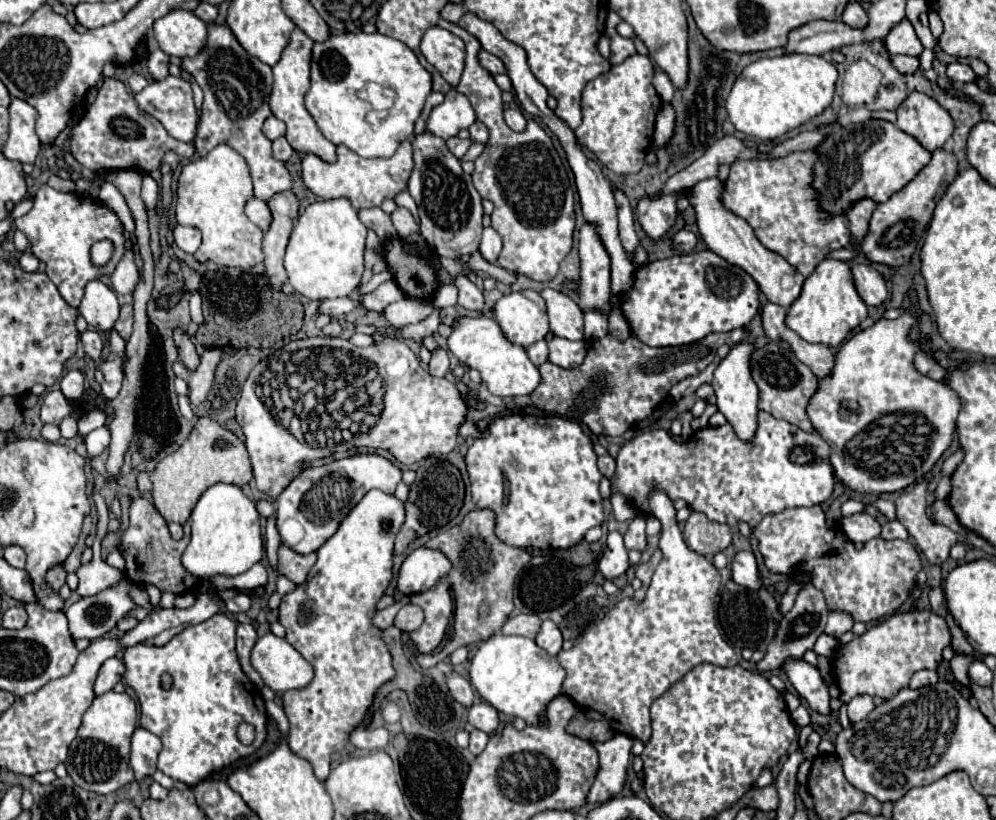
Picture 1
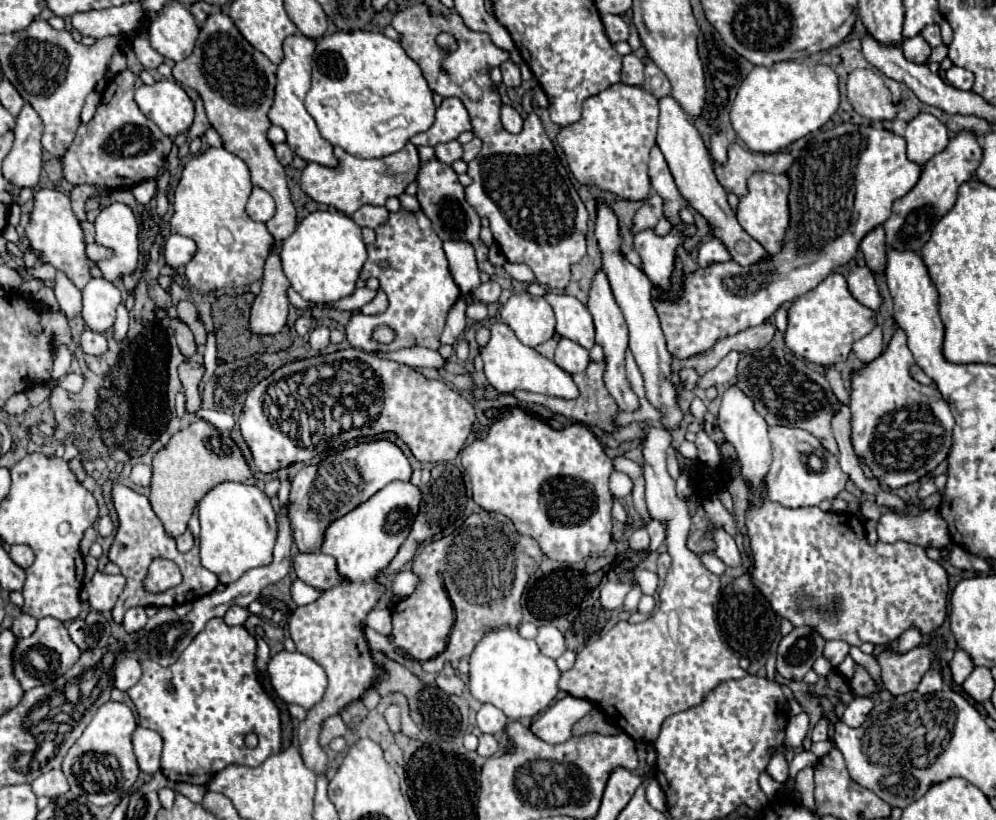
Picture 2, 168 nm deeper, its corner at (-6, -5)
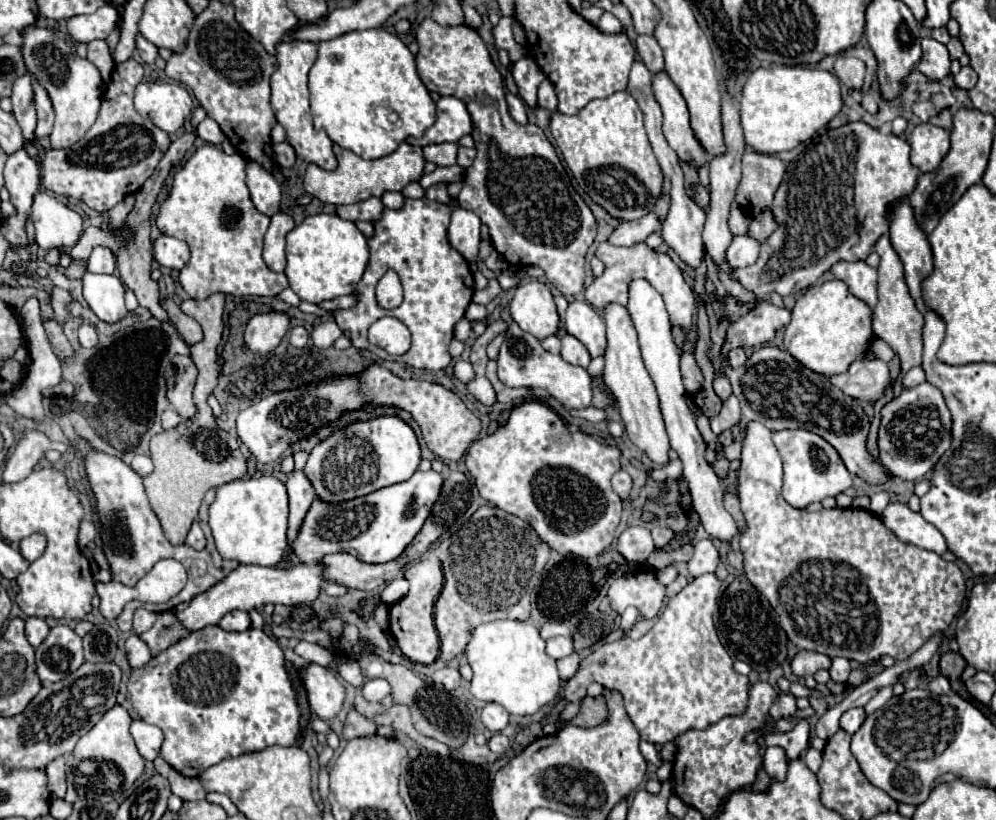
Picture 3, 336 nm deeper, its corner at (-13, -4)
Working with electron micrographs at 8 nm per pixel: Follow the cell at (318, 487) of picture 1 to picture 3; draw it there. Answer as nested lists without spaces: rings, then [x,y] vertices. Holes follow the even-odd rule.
[[[379,415],[379,417],[367,419],[367,421],[355,421],[339,431],[333,431],[327,439],[317,443],[307,459],[305,475],[313,483],[317,495],[321,499],[339,503],[345,499],[355,499],[355,497],[373,493],[381,487],[389,487],[389,485],[407,481],[417,471],[419,459],[421,459],[421,447],[419,447],[415,431],[397,415]]]

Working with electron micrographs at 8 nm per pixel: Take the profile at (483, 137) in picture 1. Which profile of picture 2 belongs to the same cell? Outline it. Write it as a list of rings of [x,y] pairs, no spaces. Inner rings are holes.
[[[474,138],[472,142],[464,144],[464,156],[462,156],[462,160],[470,162],[470,160],[480,152],[480,148],[482,148],[482,140],[480,140],[480,138]]]

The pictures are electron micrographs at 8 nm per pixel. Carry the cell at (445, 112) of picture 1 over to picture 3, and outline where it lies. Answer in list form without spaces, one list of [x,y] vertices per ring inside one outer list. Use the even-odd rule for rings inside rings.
[[[441,97],[437,101],[435,123],[423,133],[423,137],[407,137],[405,141],[411,145],[433,145],[433,143],[457,143],[463,135],[473,131],[469,111],[463,101],[457,97]]]

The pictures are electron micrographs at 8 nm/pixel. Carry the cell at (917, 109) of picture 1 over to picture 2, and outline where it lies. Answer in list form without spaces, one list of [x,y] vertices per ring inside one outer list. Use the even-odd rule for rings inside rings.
[[[920,112],[908,122],[904,138],[908,142],[908,158],[916,164],[926,164],[950,142],[948,128],[928,112]]]

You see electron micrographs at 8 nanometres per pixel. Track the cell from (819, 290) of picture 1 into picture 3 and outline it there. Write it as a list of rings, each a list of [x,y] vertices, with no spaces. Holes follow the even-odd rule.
[[[839,279],[825,281],[809,287],[795,303],[791,323],[785,327],[785,351],[791,353],[801,365],[823,375],[833,377],[845,373],[859,355],[863,355],[867,341],[873,337],[871,309],[849,293],[847,285]]]

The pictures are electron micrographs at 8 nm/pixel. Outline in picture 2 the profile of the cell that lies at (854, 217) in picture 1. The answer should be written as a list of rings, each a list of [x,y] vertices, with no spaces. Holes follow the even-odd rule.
[[[876,226],[874,230],[870,230],[862,242],[860,242],[860,250],[864,252],[866,264],[870,270],[880,272],[886,266],[886,246],[884,246],[884,228]]]

